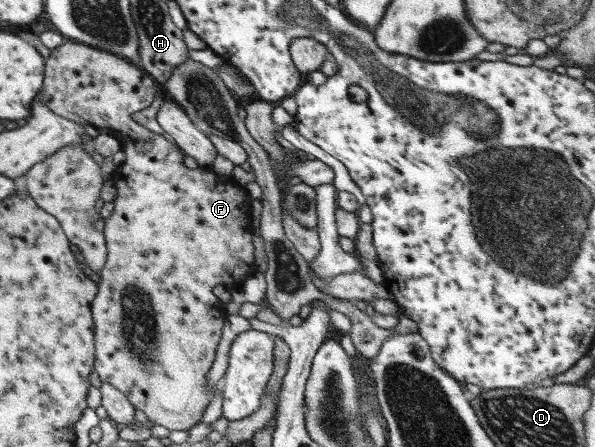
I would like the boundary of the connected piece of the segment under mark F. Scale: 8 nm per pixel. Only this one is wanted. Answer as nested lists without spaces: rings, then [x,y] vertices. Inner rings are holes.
[[[66,42],[52,50],[52,54],[46,60],[46,76],[44,76],[44,88],[40,92],[40,100],[44,100],[45,105],[58,116],[64,116],[66,120],[73,120],[76,124],[91,125],[102,133],[110,134],[120,139],[122,150],[126,156],[125,161],[118,167],[112,176],[117,188],[114,198],[113,212],[108,219],[105,219],[104,237],[107,246],[107,260],[104,267],[99,272],[100,281],[96,298],[92,301],[91,311],[94,319],[94,344],[95,344],[95,363],[93,368],[98,374],[101,382],[109,382],[120,392],[128,397],[134,408],[142,410],[149,420],[160,426],[165,426],[170,430],[188,431],[192,426],[200,423],[202,414],[212,398],[216,394],[217,388],[212,391],[206,387],[206,380],[216,349],[222,337],[222,326],[226,317],[224,304],[214,296],[212,289],[219,284],[224,285],[230,290],[244,284],[244,281],[256,273],[254,264],[255,250],[252,244],[254,234],[252,228],[252,218],[250,207],[252,199],[246,193],[242,185],[238,185],[231,175],[220,176],[212,169],[188,168],[184,165],[183,155],[179,148],[158,133],[148,130],[145,126],[138,124],[133,119],[133,114],[148,108],[154,99],[160,94],[160,85],[139,65],[130,63],[126,58],[115,55],[101,49],[96,49],[86,44],[72,44]]]

